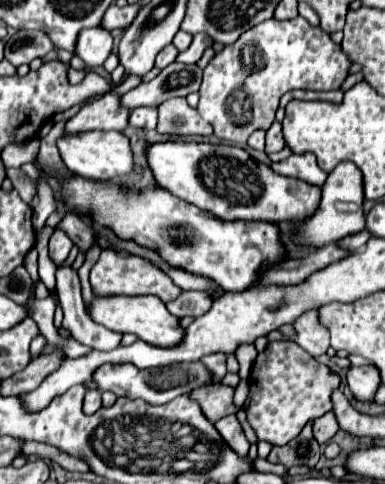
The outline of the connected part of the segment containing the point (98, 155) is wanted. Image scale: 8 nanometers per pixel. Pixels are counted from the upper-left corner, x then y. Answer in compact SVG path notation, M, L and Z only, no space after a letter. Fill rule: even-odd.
M88 131L82 135L68 135L58 139L58 149L62 161L70 171L94 181L108 181L120 175L128 175L134 169L134 157L130 149L130 139L120 131Z

